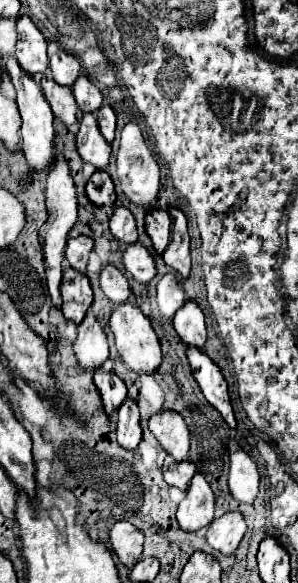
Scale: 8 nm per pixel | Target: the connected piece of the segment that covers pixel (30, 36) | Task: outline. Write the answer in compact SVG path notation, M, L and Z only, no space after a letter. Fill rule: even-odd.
M19 16L17 20L17 62L31 78L43 78L49 66L47 60L47 42L37 26L27 16Z

